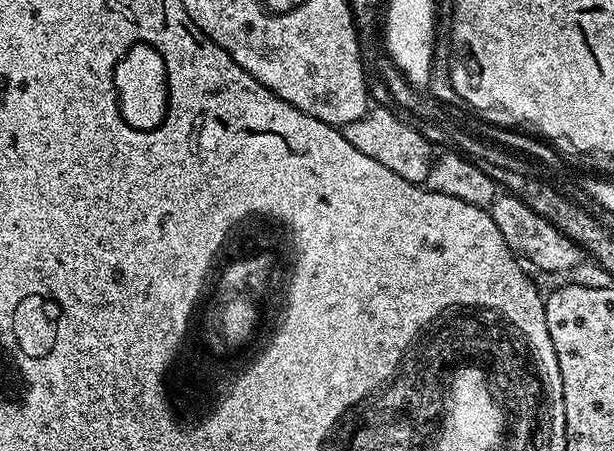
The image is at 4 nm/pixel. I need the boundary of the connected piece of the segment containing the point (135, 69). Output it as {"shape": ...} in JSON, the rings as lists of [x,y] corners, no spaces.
{"shape":[[[137,44],[133,48],[123,48],[123,53],[119,53],[119,58],[116,61],[111,61],[111,89],[115,93],[117,99],[117,115],[119,121],[123,121],[127,125],[127,129],[132,131],[157,131],[158,129],[167,129],[167,121],[169,120],[169,107],[171,106],[171,88],[169,87],[169,71],[165,67],[164,60],[161,55],[151,45]]]}

